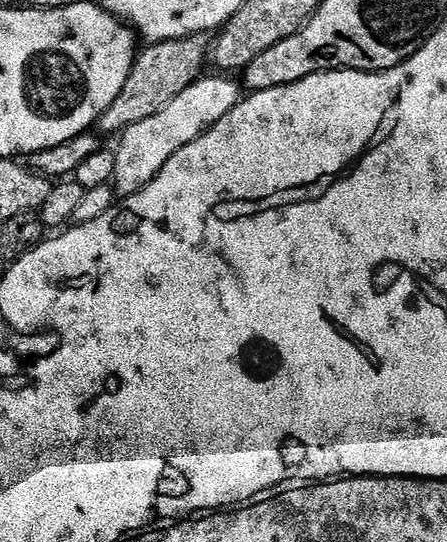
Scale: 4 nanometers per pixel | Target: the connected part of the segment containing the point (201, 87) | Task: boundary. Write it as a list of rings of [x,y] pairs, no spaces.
[[[213,74],[217,76],[202,75],[200,80],[195,81],[183,94],[177,95],[168,106],[163,106],[159,114],[154,114],[151,118],[143,118],[143,122],[135,122],[135,126],[125,129],[120,133],[121,140],[115,145],[117,158],[115,160],[115,174],[112,183],[115,185],[115,192],[118,197],[133,196],[147,186],[167,166],[171,157],[183,150],[195,138],[199,138],[223,114],[227,114],[234,106],[243,99],[243,88],[225,74]]]

